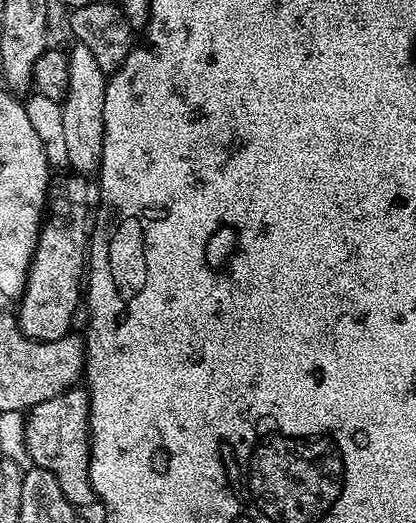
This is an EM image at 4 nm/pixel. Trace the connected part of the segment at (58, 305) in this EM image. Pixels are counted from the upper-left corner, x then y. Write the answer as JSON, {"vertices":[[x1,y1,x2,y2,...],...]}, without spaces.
{"vertices":[[32,260,28,283,19,299,18,321,26,332,34,332,41,342,53,342,73,329,76,309,82,306,82,283,86,278,86,262,40,262]]}

